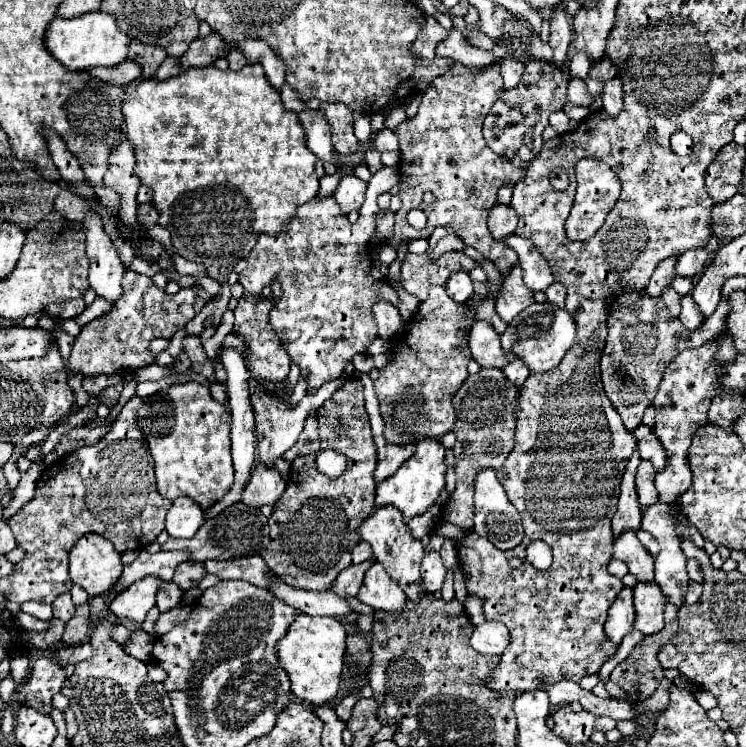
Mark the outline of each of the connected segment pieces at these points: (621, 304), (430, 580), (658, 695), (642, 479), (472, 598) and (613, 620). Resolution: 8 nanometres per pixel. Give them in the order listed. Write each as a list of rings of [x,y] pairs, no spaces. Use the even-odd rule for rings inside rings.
[[[628,292],[610,302],[610,332],[602,352],[602,384],[628,432],[642,422],[642,414],[652,404],[666,366],[688,348],[688,342],[690,348],[698,348],[722,334],[726,330],[728,312],[730,302],[722,300],[702,328],[692,332],[686,330],[680,320],[668,316],[660,298],[648,298],[644,292]]]
[[[426,552],[424,558],[422,558],[422,582],[426,586],[428,592],[436,592],[440,590],[442,582],[444,582],[444,574],[446,574],[446,568],[442,564],[442,558],[438,552]]]
[[[662,680],[658,690],[652,694],[652,698],[648,698],[646,702],[638,702],[633,706],[633,712],[636,715],[642,714],[642,712],[662,712],[666,710],[668,706],[668,688],[670,688],[672,680]]]
[[[642,460],[638,466],[638,472],[636,472],[636,490],[638,490],[642,510],[658,500],[658,492],[654,488],[654,476],[656,476],[654,466],[650,466],[650,462]]]
[[[466,594],[464,608],[466,608],[466,614],[468,614],[468,618],[470,618],[470,622],[474,626],[478,626],[478,624],[482,624],[486,620],[484,608],[482,608],[482,600],[476,594]]]
[[[622,588],[622,592],[618,594],[618,598],[614,600],[610,612],[608,612],[608,620],[604,626],[606,638],[610,638],[610,642],[614,642],[616,646],[622,642],[622,638],[632,632],[634,628],[634,604],[632,604],[632,588]]]

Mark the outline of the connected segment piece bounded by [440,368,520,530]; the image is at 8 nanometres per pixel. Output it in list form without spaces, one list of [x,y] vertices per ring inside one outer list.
[[[480,368],[480,372],[470,374],[466,382],[458,388],[458,392],[452,398],[454,410],[456,410],[456,444],[454,444],[454,456],[456,456],[456,490],[450,496],[448,506],[442,510],[440,522],[450,522],[454,526],[460,526],[462,530],[474,528],[474,474],[482,468],[502,470],[510,450],[514,448],[514,410],[518,406],[518,386],[510,386],[506,382],[500,368]]]

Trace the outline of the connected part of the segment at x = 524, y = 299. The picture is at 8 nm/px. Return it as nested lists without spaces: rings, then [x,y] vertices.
[[[514,266],[502,284],[500,296],[496,298],[496,310],[500,318],[508,324],[514,320],[514,316],[518,316],[532,302],[534,302],[534,292],[524,284],[522,268]]]

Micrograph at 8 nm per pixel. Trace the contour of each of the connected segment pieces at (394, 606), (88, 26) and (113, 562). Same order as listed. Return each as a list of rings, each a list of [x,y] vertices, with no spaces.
[[[374,562],[364,576],[364,584],[358,592],[358,600],[372,606],[374,610],[384,610],[390,614],[402,614],[402,604],[406,594],[402,588],[388,576],[380,562]]]
[[[90,12],[78,18],[60,18],[56,16],[46,30],[48,52],[64,64],[68,70],[90,70],[92,66],[116,66],[126,60],[130,36],[118,30],[116,18],[108,12]]]
[[[84,534],[70,550],[70,578],[90,596],[112,588],[122,574],[120,554],[100,534]]]

